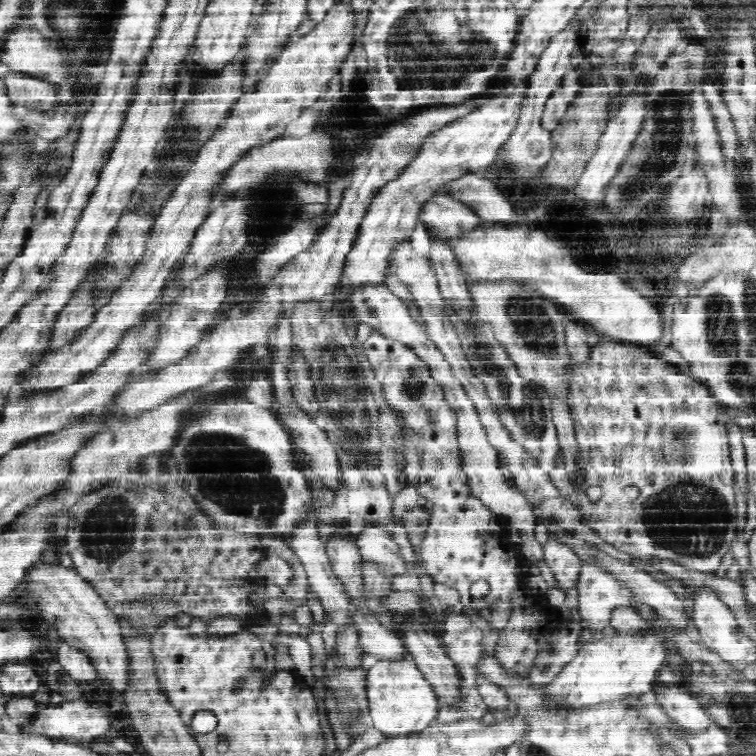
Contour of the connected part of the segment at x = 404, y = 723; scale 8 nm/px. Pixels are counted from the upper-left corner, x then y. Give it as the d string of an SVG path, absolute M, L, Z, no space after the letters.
M378 660L366 674L369 715L373 726L387 736L419 733L439 716L439 699L434 685L412 662Z

